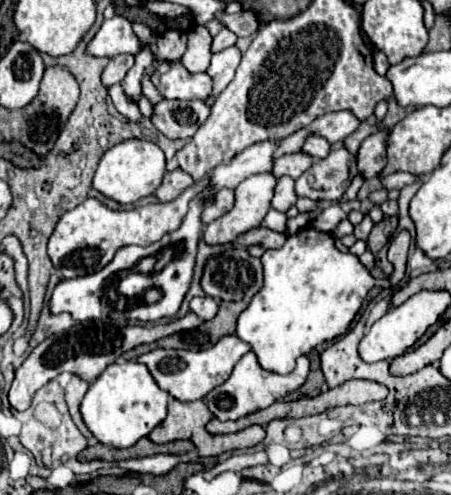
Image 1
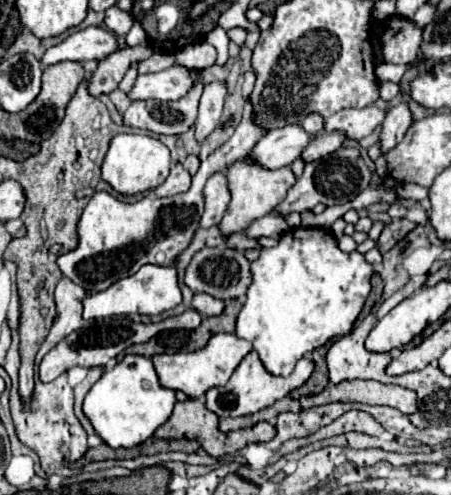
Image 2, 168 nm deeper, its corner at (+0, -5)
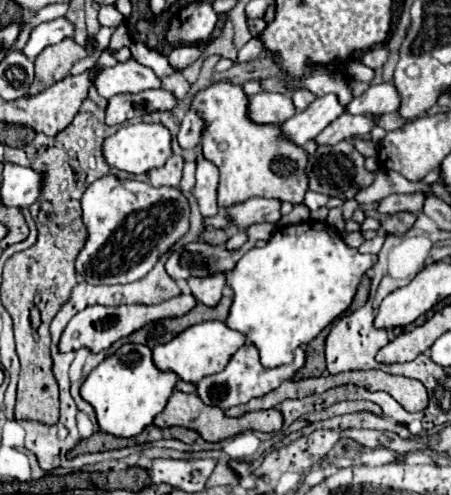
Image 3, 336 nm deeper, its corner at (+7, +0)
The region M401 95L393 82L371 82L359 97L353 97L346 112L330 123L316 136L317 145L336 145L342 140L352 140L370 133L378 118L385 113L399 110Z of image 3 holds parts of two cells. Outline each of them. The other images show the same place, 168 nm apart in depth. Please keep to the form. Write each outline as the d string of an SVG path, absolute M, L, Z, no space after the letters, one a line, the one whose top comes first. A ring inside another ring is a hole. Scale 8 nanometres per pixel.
M371 82L370 86L359 97L353 97L346 106L346 112L352 115L373 114L381 116L399 110L401 95L393 82Z
M342 113L316 136L317 145L336 145L342 140L352 140L370 133L377 125L379 116L373 114L352 115Z

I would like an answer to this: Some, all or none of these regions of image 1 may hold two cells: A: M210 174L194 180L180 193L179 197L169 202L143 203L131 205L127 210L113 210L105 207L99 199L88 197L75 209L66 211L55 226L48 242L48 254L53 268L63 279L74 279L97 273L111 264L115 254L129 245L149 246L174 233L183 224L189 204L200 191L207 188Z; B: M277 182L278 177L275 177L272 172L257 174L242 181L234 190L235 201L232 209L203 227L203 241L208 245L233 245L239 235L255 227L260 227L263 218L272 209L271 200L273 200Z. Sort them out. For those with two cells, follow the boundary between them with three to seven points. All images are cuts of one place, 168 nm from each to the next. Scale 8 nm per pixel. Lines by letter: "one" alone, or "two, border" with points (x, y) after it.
A: one
B: one

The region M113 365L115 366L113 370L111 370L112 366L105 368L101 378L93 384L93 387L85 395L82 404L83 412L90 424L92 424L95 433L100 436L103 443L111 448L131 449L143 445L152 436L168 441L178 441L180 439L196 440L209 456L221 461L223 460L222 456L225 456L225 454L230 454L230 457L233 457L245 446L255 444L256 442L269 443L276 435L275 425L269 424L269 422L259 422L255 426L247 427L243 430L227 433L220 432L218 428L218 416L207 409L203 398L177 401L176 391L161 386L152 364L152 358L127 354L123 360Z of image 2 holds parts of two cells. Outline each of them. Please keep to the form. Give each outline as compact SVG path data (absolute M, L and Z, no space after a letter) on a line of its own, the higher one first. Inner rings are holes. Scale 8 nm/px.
M127 354L123 360L113 365L115 368L113 370L111 370L112 366L105 368L101 378L89 389L89 392L85 395L82 409L103 443L114 449L131 449L143 445L149 438L152 438L155 430L159 429L159 426L163 426L167 419L171 417L174 405L178 402L176 391L161 386L152 364L152 358Z
M203 398L185 399L175 403L171 417L167 419L163 426L159 426L159 429L155 430L153 436L168 441L178 441L180 439L196 440L209 456L221 461L223 460L222 456L225 456L225 454L230 454L230 457L233 457L245 446L256 442L269 443L276 435L275 425L269 424L269 422L259 422L255 426L247 427L243 430L224 433L219 431L218 421L218 416L207 409Z

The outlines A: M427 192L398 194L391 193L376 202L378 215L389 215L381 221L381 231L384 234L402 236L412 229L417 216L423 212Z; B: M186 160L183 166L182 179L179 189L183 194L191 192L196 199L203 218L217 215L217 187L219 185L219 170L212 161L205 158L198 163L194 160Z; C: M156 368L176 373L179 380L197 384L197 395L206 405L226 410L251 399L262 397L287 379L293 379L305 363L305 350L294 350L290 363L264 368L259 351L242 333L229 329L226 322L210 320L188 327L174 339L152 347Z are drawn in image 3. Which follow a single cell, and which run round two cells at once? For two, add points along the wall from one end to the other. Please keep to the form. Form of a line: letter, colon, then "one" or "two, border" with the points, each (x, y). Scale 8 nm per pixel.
A: two, border (389, 215), (394, 212), (407, 210), (416, 216)
B: two, border (196, 163), (194, 183), (191, 191)
C: two, border (248, 341), (229, 359), (224, 368), (218, 372), (207, 374), (196, 383)

